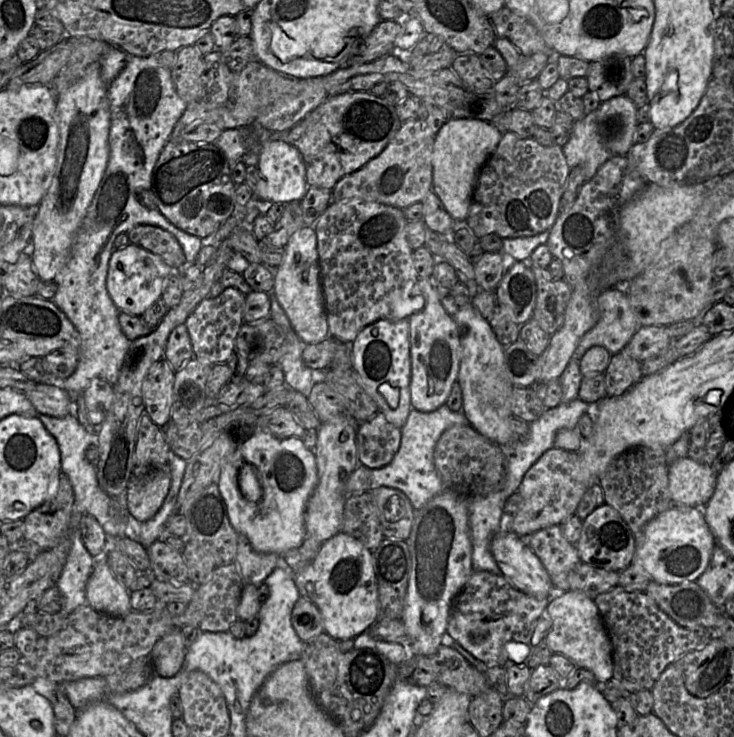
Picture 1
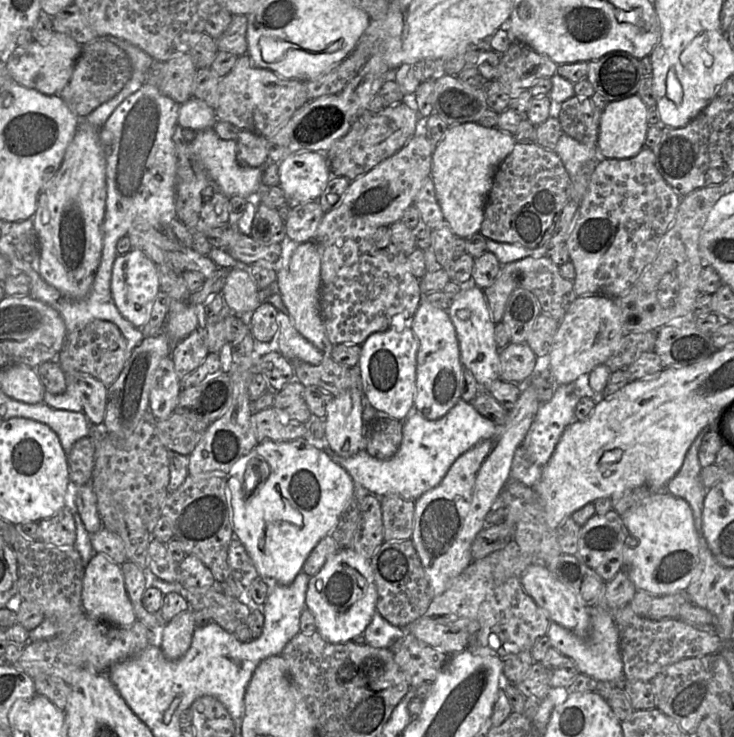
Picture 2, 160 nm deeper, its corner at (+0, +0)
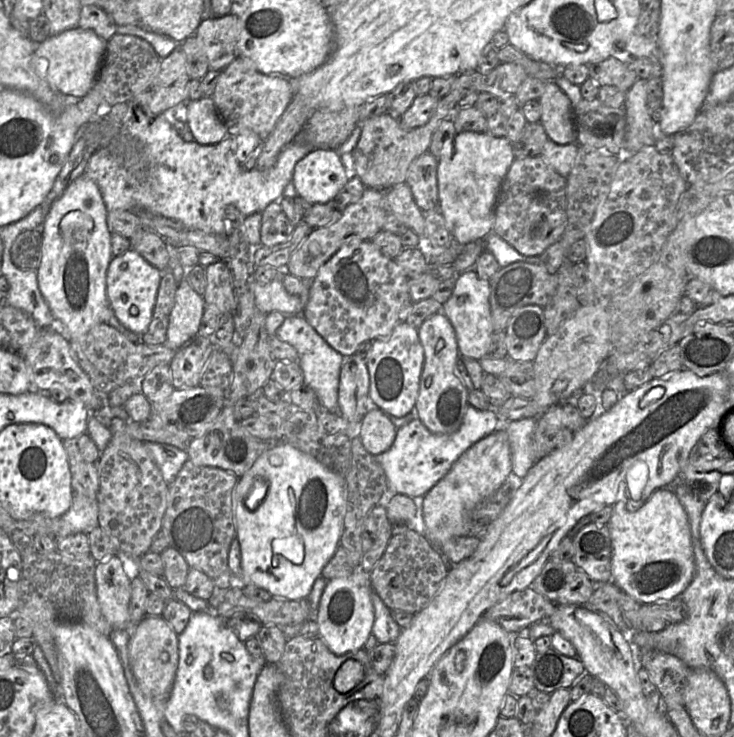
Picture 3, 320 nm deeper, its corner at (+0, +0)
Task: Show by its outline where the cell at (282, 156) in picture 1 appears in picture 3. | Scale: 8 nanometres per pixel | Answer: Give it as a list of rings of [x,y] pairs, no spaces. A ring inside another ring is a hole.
[[[320,148],[296,163],[291,183],[307,202],[325,204],[335,200],[351,175],[348,162],[336,150]]]

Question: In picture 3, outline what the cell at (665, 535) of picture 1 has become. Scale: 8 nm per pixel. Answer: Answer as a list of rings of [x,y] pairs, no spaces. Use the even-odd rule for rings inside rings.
[[[673,488],[658,489],[645,501],[621,500],[613,507],[607,524],[613,545],[610,582],[642,604],[680,597],[693,580],[696,568],[688,516]]]

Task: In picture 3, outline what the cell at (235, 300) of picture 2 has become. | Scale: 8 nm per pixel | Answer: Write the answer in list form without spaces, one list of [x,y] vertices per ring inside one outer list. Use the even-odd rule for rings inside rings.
[[[280,279],[267,284],[254,282],[253,292],[256,309],[268,314],[273,311],[284,315],[302,315],[304,306],[299,295],[290,294]]]

